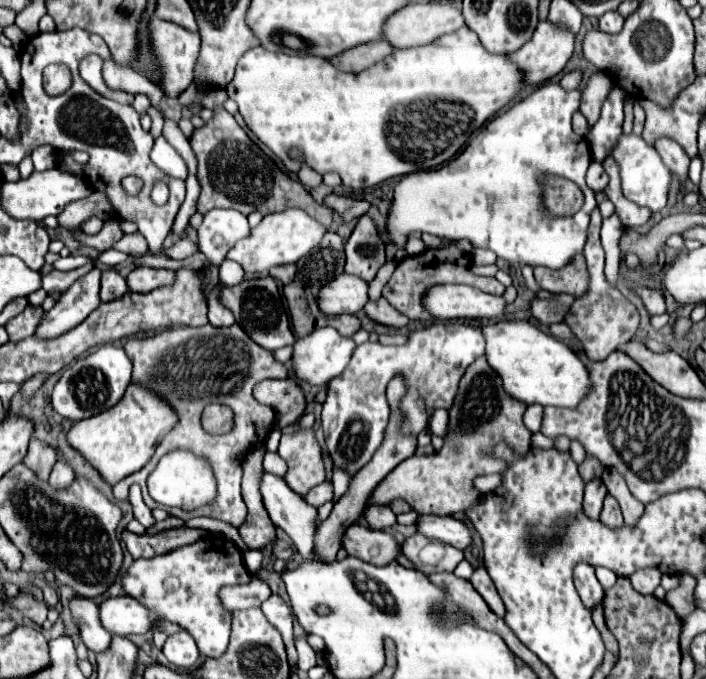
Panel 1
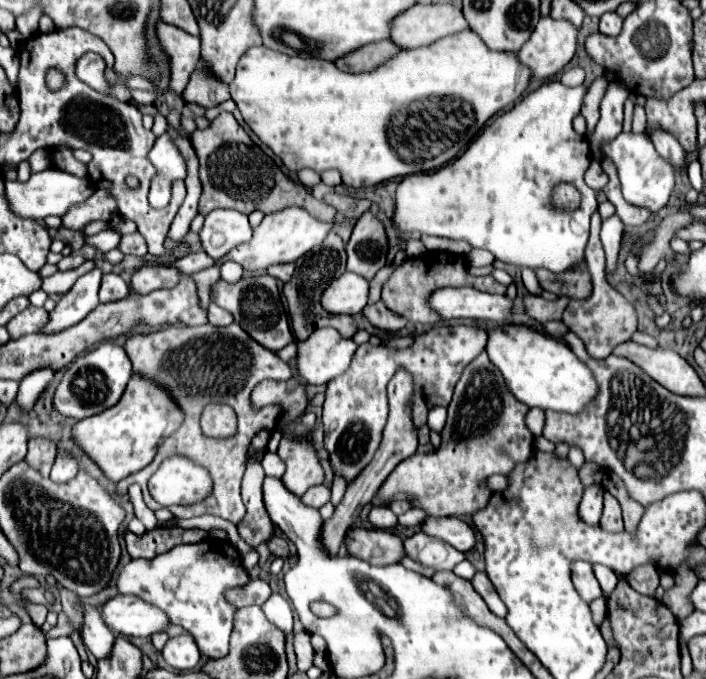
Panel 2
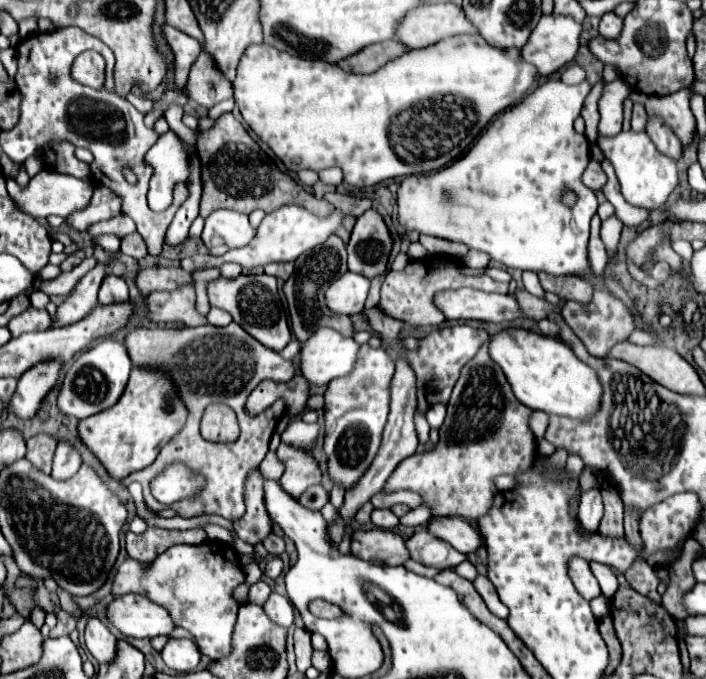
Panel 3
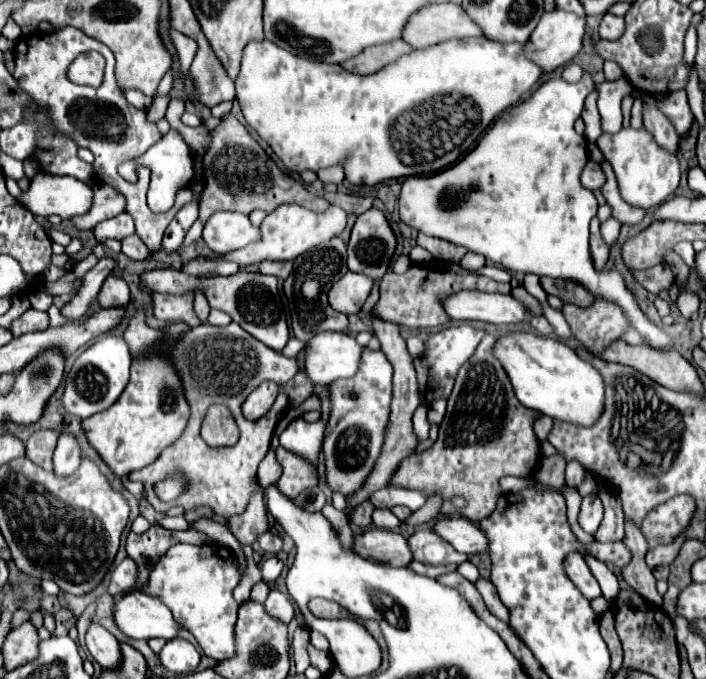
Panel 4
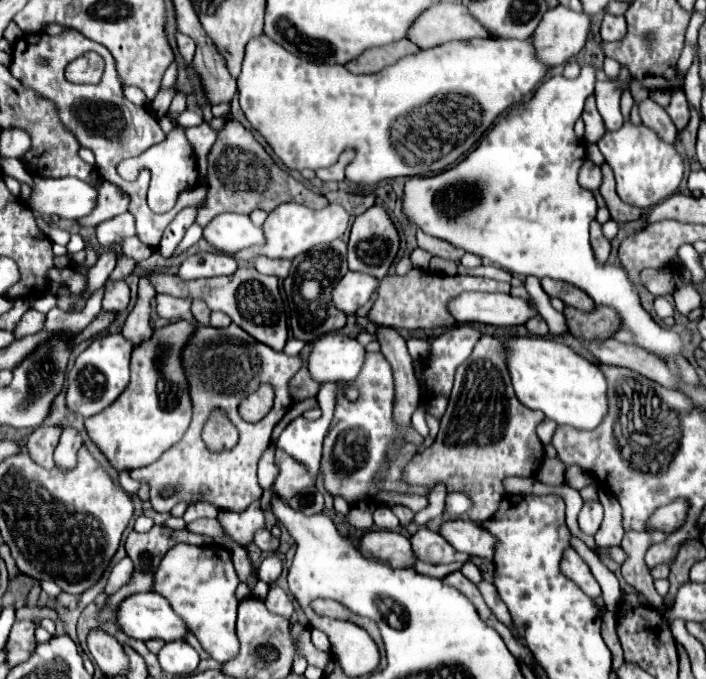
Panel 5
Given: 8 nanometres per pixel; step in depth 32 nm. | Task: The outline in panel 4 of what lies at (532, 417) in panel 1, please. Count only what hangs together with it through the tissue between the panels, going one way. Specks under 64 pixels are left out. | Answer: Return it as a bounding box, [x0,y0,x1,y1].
[536,416,552,442]

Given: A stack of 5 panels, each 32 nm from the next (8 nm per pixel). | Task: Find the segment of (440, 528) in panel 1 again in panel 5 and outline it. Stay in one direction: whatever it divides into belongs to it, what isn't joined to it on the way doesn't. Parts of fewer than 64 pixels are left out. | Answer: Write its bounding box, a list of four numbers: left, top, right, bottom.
[440,520,496,562]

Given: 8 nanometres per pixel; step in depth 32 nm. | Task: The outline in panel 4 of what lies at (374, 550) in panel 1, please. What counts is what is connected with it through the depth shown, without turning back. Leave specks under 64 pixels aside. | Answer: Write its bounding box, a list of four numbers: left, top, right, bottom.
[354,528,412,566]

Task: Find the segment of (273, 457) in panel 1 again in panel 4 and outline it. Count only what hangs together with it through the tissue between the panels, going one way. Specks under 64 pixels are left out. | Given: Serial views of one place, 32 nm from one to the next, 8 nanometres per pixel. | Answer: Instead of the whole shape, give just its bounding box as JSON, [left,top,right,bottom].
[258,450,280,488]

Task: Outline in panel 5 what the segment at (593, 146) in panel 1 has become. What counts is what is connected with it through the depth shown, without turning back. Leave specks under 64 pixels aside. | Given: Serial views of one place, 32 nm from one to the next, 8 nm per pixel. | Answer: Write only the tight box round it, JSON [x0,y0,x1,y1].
[596,80,624,130]

